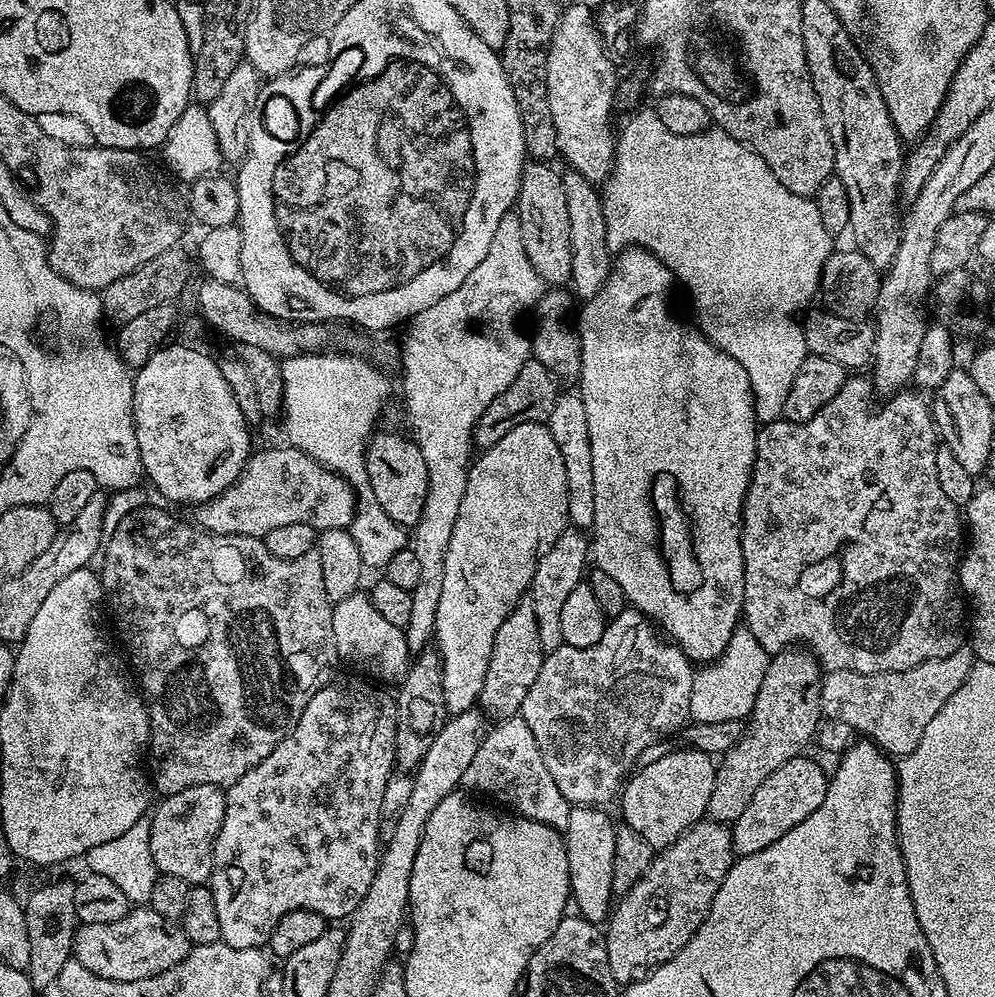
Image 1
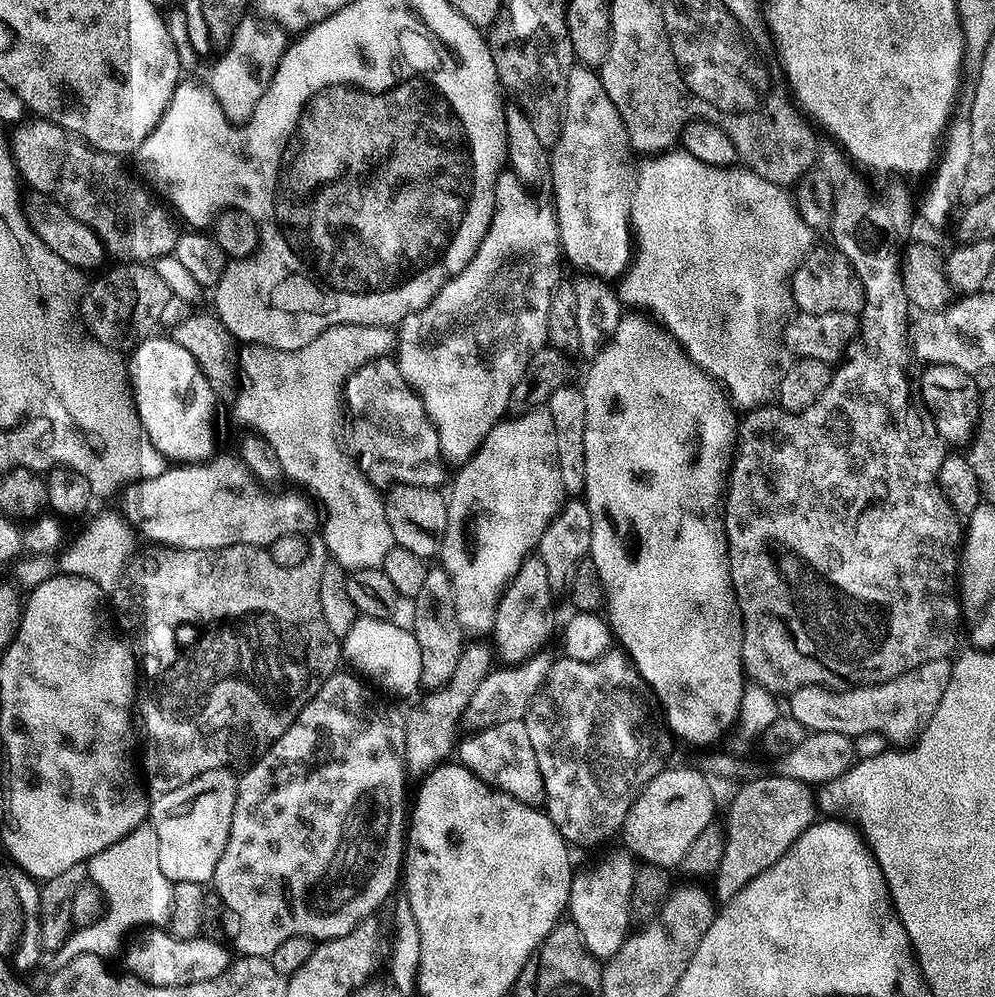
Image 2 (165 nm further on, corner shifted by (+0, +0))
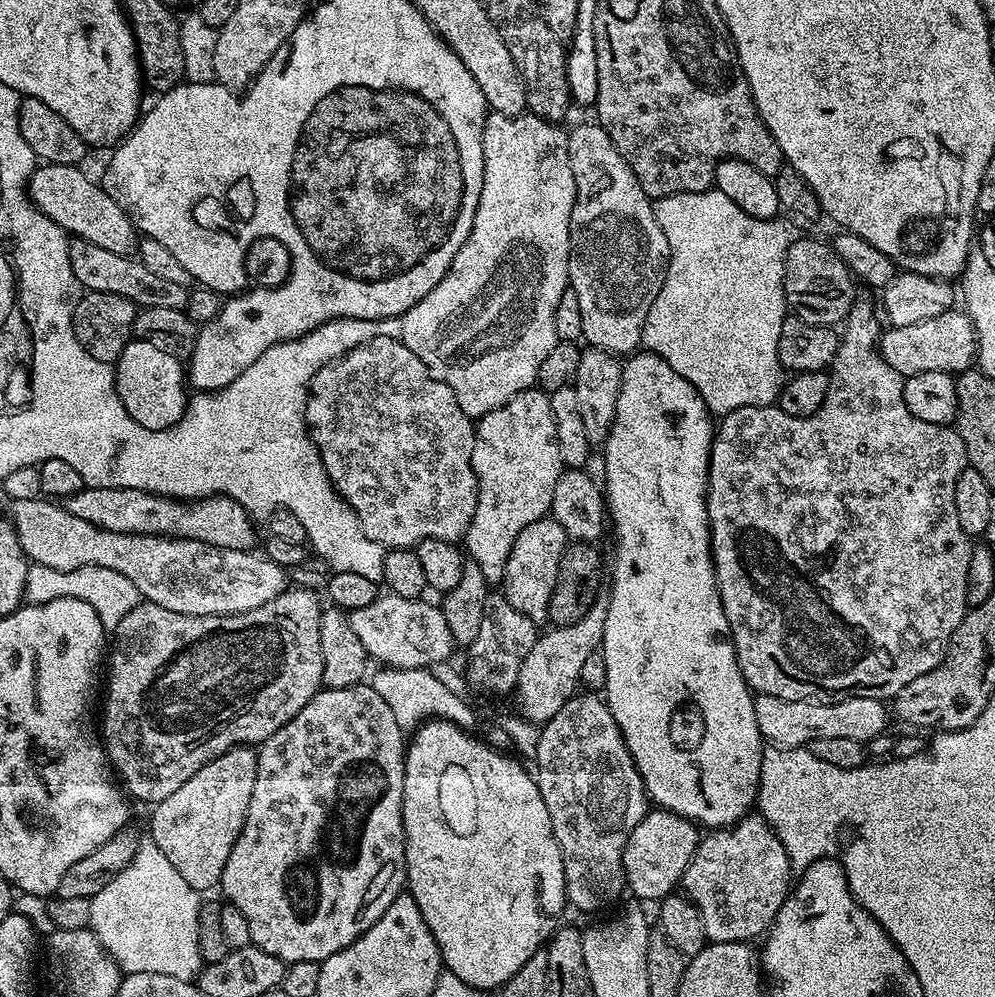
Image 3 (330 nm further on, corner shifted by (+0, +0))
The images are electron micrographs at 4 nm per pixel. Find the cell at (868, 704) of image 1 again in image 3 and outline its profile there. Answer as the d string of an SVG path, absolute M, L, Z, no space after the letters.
M757 695L754 699L754 714L758 718L758 730L760 731L760 735L764 737L765 741L767 741L769 745L775 746L777 748L803 748L808 746L814 739L833 737L852 738L861 740L863 742L869 742L888 728L887 724L888 716L890 720L890 712L889 709L887 712L887 710L884 708L887 708L885 701L875 700L874 698L858 698L857 696L845 696L842 700L833 700L831 702L817 702L814 700L787 700L786 698L774 698L773 696L762 695Z

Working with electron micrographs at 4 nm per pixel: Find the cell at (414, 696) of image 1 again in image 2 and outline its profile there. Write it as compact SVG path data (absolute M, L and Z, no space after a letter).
M442 566L429 567L426 583L414 598L410 627L418 638L418 650L422 650L422 685L425 689L441 688L450 682L450 674L458 666L466 647L466 633L458 622L454 586L447 570Z

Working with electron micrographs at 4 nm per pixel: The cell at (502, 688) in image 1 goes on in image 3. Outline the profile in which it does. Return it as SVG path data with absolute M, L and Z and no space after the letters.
M549 514L538 518L538 522L530 522L530 526L518 534L514 550L510 550L510 558L506 558L502 595L514 610L526 614L538 626L548 620L550 594L554 594L554 582L558 578L558 562L569 543L564 527Z

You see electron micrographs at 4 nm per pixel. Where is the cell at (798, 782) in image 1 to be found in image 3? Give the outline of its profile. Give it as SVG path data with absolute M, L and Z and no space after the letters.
M749 814L742 817L737 824L709 831L701 839L699 846L694 850L694 858L690 858L690 866L686 866L684 871L682 892L698 910L705 937L711 943L739 940L752 942L755 941L755 936L763 937L776 923L776 915L789 894L793 880L794 869L780 839L764 821L763 816Z

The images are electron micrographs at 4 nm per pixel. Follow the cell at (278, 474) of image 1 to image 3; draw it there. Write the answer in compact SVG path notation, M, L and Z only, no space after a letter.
M84 487L78 494L70 494L63 497L62 506L74 518L82 518L99 528L105 528L111 532L125 532L126 534L138 534L139 536L170 536L182 540L197 540L206 542L210 546L222 546L230 550L242 550L243 552L255 549L256 532L252 529L253 517L236 500L228 496L205 496L202 500L174 500L170 496L155 496L153 492L143 492L133 488L90 488Z

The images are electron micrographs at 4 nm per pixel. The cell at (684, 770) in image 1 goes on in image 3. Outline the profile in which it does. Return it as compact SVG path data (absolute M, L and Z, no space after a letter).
M650 810L634 826L622 854L624 882L629 893L633 892L640 900L659 902L665 896L677 891L683 881L686 866L694 858L694 850L699 846L702 832L692 821L682 818L673 812Z

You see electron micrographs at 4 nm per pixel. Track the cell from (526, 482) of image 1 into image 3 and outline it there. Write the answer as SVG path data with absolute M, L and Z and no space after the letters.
M536 386L527 388L525 392L519 392L514 398L510 398L510 402L479 417L472 465L478 482L478 502L474 506L474 518L470 518L468 533L464 535L462 544L478 570L486 574L489 585L496 586L504 579L506 558L510 558L510 550L514 550L518 534L522 534L522 530L526 530L530 522L538 522L538 518L549 515L552 510L554 486L558 486L562 461L558 450L554 410L550 410L549 393Z

